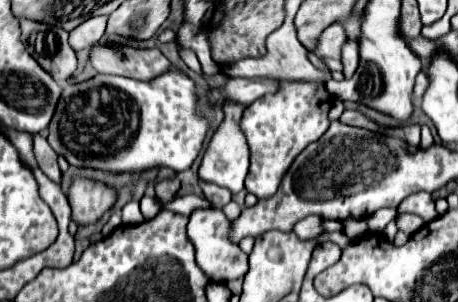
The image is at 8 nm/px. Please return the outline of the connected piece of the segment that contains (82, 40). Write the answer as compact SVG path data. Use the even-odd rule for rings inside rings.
M95 16L95 18L89 18L87 22L79 24L75 30L71 30L69 32L71 48L75 52L79 52L83 48L93 48L103 38L105 22L107 22L107 16Z

